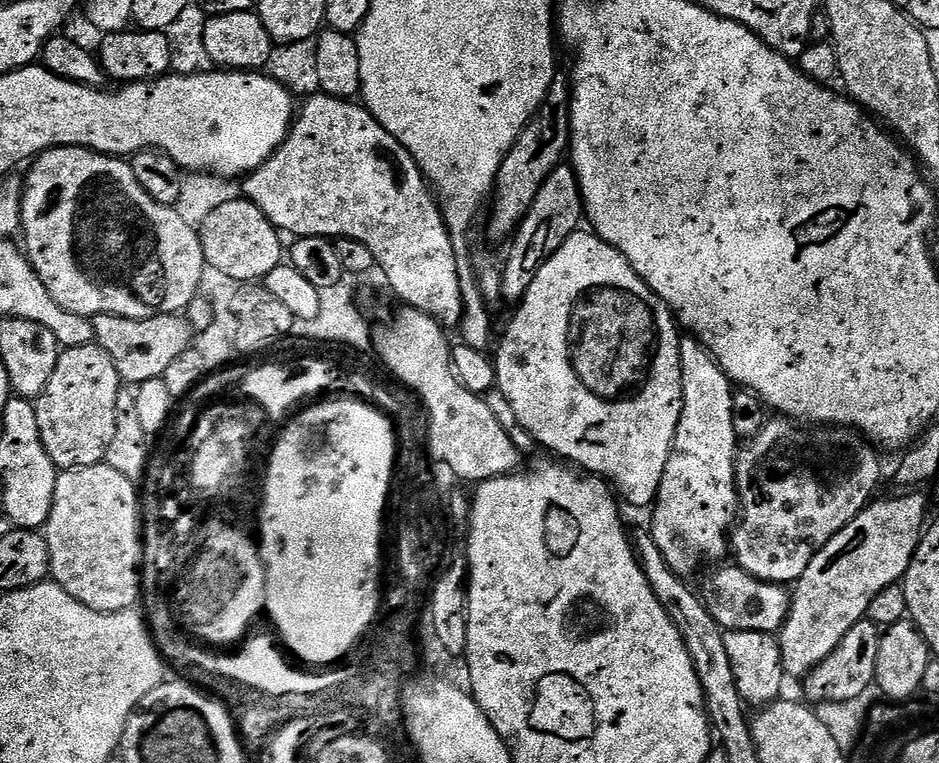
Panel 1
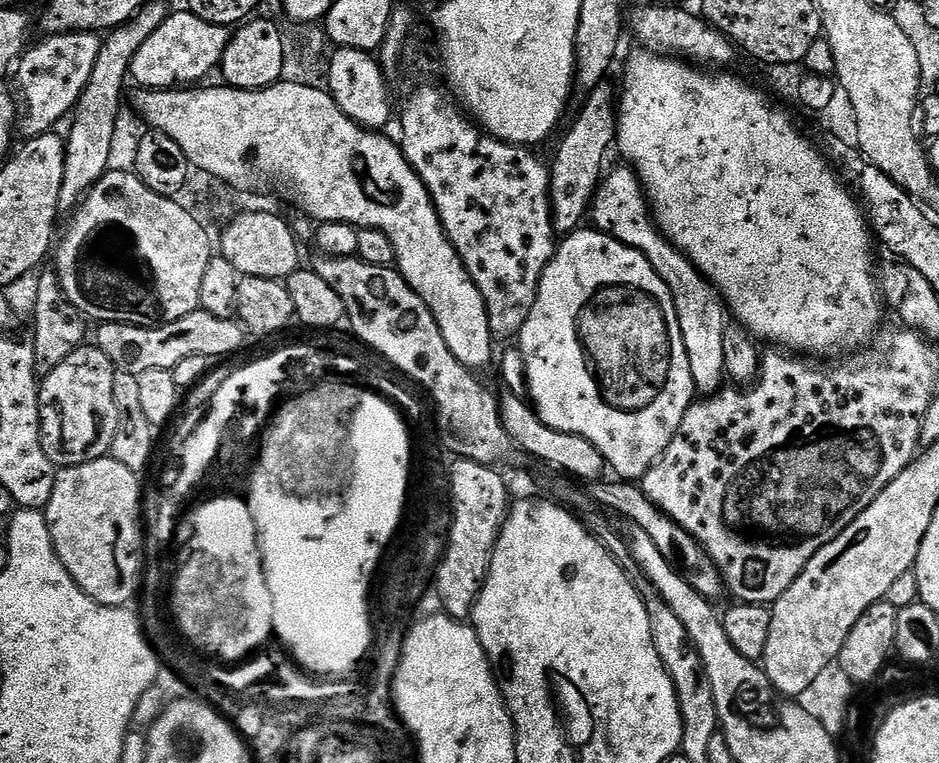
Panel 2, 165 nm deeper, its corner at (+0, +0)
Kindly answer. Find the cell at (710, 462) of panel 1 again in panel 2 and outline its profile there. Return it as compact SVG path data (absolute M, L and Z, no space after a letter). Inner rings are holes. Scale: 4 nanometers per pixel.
M620 166L601 179L592 198L590 209L591 227L598 232L606 232L618 242L638 250L658 270L662 282L672 291L674 310L678 314L678 326L686 346L686 358L690 358L690 374L696 383L697 393L719 392L726 380L722 342L726 327L726 305L720 293L700 271L679 252L656 227L648 197L644 195L644 185L636 177L631 167Z

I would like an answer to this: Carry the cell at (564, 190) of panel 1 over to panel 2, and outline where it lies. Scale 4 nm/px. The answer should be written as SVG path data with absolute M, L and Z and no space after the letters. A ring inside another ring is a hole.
M605 82L593 92L583 97L584 109L576 116L576 121L568 128L568 133L556 148L556 161L551 161L548 174L548 197L552 207L552 231L567 234L577 231L589 215L592 198L600 187L602 171L600 167L613 151L616 142L616 120L614 109L618 104L618 88Z

